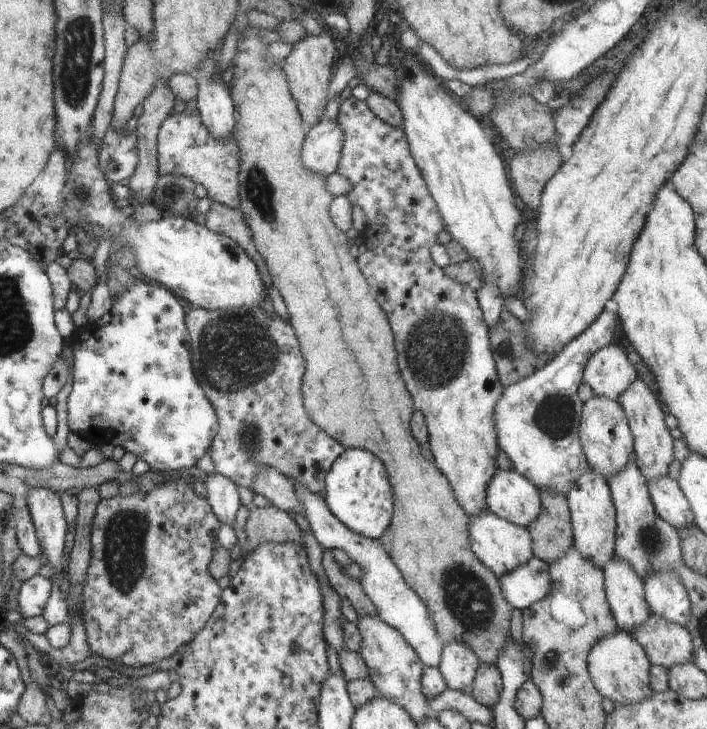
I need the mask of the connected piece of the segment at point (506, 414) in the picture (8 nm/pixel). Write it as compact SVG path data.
M604 310L581 336L572 340L560 353L554 354L546 365L542 364L531 376L504 388L503 394L497 401L493 420L498 447L508 455L514 465L514 471L530 480L538 490L567 495L570 486L588 468L579 440L583 403L578 397L578 387L583 383L583 371L590 356L612 343L619 324L617 314Z

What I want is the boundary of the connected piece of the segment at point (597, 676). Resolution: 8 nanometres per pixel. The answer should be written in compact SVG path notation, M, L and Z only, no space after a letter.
M618 628L612 635L600 639L589 651L587 666L597 692L614 704L639 703L654 694L649 686L649 669L652 665L642 646L628 631Z

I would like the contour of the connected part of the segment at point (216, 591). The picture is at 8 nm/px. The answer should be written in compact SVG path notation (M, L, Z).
M182 478L177 480L170 479L167 483L158 484L156 489L148 492L138 490L132 496L117 495L113 498L102 499L98 504L91 527L90 567L86 574L85 586L81 597L83 602L82 612L80 612L92 655L100 656L106 660L113 660L120 665L143 667L158 663L162 659L170 659L182 646L190 644L198 635L198 632L202 631L202 628L204 628L221 600L222 590L209 570L214 552L219 547L217 535L220 527L221 523L214 515L214 512L212 512L208 500L195 494L192 485L188 485Z

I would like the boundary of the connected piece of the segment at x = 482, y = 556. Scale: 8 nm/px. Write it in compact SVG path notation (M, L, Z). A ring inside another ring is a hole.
M490 510L483 511L480 515L469 518L469 542L474 555L487 568L490 568L497 578L527 564L535 557L527 528L499 518Z

